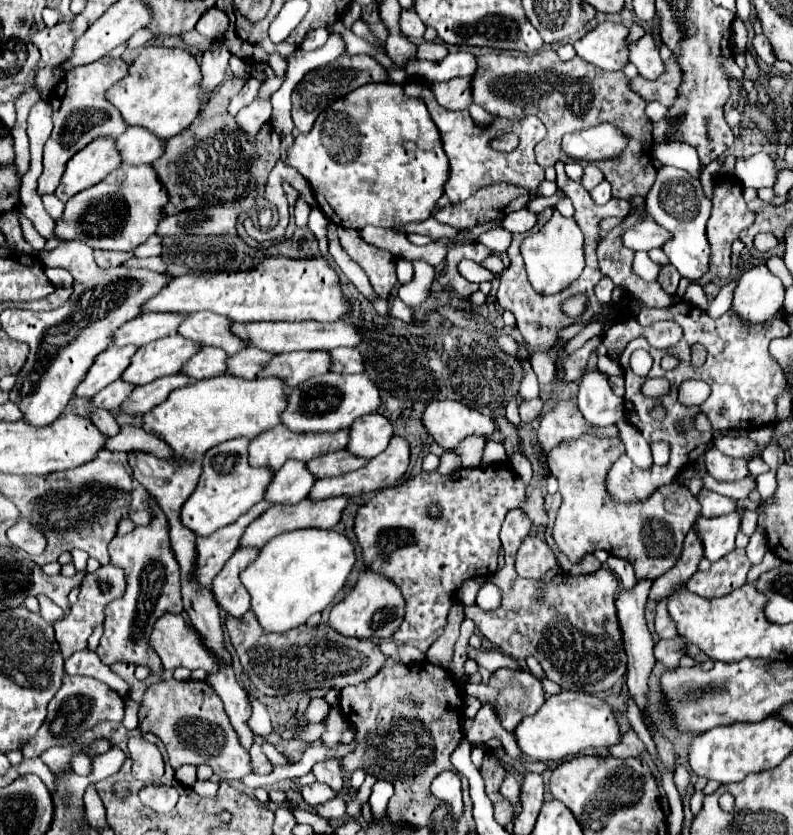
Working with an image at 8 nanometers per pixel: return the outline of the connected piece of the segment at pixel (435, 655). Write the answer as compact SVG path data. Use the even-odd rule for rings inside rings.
M457 602L455 610L451 610L449 614L449 622L447 628L443 630L443 634L431 644L431 648L427 650L427 662L435 664L435 666L443 666L449 668L451 658L453 658L453 646L459 638L459 624L463 622L463 604Z

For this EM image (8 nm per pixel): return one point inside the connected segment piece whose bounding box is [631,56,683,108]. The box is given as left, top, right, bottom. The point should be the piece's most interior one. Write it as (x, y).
(665, 90)

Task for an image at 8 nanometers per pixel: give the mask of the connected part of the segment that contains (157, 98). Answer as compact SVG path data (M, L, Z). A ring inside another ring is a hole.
M151 44L151 46L143 46L141 54L131 62L129 74L123 80L119 80L115 86L111 86L111 90L107 90L107 100L123 114L129 126L143 126L151 130L153 134L157 134L159 138L167 140L179 134L181 130L185 130L187 126L191 126L199 118L199 114L205 110L207 94L201 88L201 78L203 78L201 66L195 54L183 48L165 48L159 44Z

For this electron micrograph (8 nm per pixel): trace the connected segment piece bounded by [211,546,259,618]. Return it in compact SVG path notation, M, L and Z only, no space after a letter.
M239 548L223 566L223 570L213 578L211 590L215 594L217 604L231 616L241 618L249 606L251 606L251 596L247 594L247 588L241 582L241 572L251 566L259 556L259 548Z

